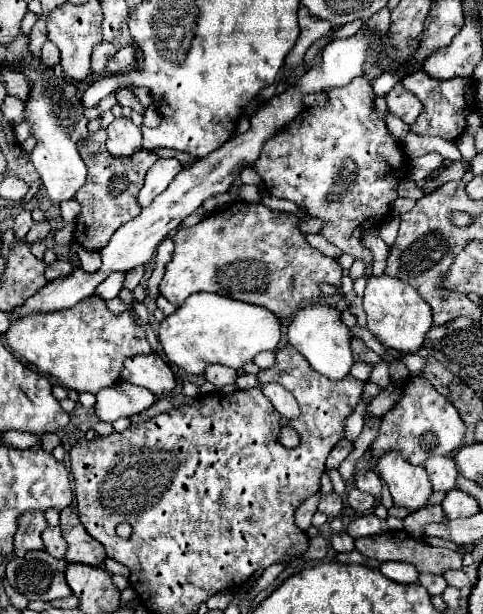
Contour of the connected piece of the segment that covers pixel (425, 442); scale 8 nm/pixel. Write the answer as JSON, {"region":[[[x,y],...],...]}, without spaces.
{"region":[[[413,376],[405,386],[405,396],[401,398],[401,402],[383,418],[381,432],[371,448],[375,454],[401,450],[405,460],[409,460],[411,464],[423,464],[433,454],[453,454],[453,450],[463,444],[463,436],[465,426],[459,418],[457,408],[445,396],[435,392],[435,388],[427,380]]]}

